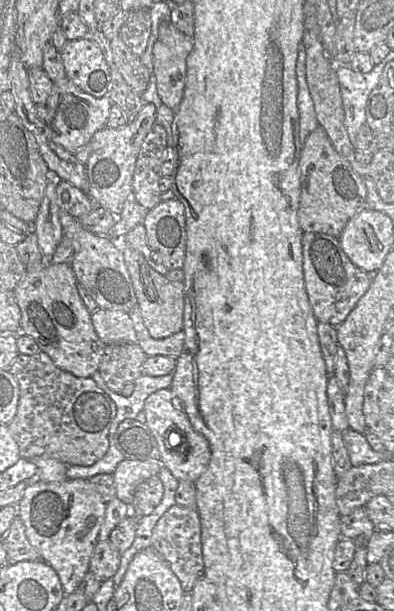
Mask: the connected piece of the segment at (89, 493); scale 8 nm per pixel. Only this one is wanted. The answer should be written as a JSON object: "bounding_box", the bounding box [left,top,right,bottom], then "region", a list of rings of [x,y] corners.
{"bounding_box":[17,479,106,595],"region":[[[67,479],[62,482],[28,483],[17,506],[17,516],[25,526],[30,544],[37,550],[40,559],[58,575],[64,595],[76,591],[78,584],[89,570],[89,562],[98,534],[104,521],[106,503],[86,479]]]}

